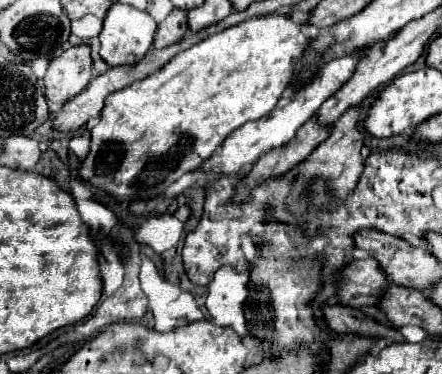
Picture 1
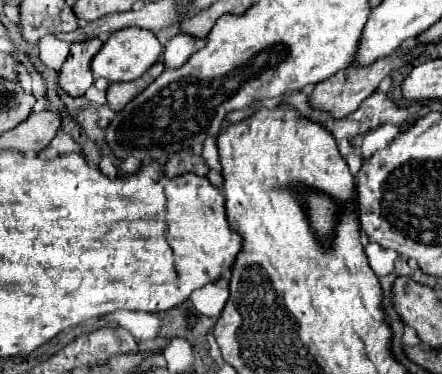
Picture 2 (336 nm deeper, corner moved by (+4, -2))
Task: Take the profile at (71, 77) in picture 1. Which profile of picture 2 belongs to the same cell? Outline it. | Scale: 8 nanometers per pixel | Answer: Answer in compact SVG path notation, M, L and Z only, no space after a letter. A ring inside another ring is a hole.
M89 39L83 43L73 43L71 53L59 71L59 85L71 97L81 97L93 85L91 59L103 47L101 39Z

